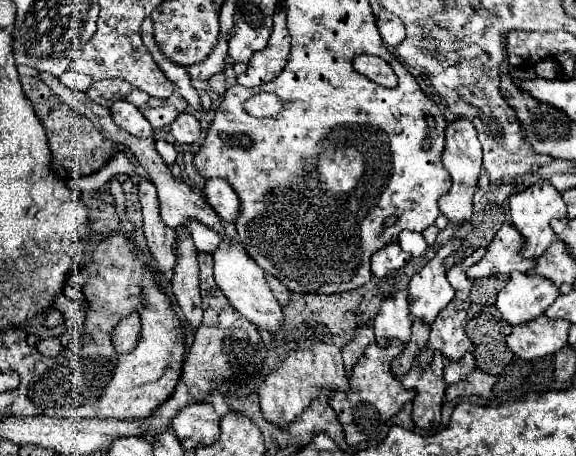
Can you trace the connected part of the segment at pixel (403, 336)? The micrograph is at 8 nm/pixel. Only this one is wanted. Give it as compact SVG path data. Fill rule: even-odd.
M397 292L381 304L381 310L375 318L375 338L381 348L399 340L401 344L409 342L411 322L407 308L407 292Z

